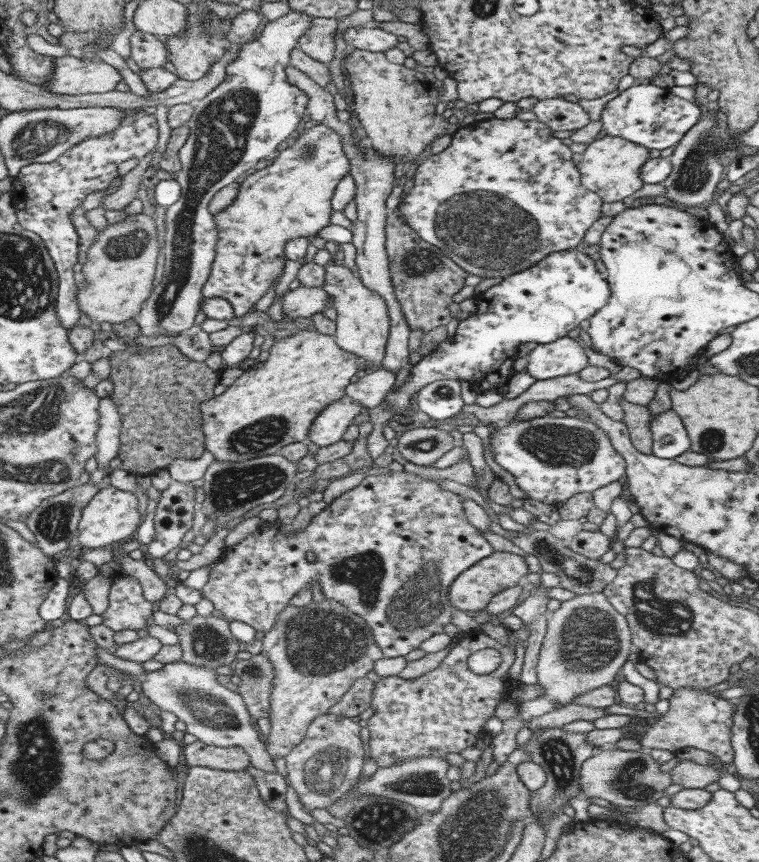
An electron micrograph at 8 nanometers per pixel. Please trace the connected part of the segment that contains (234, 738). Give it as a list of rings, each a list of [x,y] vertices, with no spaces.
[[[181,660],[169,662],[165,663],[159,670],[146,673],[139,681],[138,687],[143,696],[151,701],[153,708],[174,714],[177,720],[181,720],[185,724],[184,731],[195,736],[197,741],[221,748],[238,746],[248,754],[249,762],[252,766],[268,773],[274,771],[273,763],[266,753],[266,748],[259,741],[257,730],[249,723],[250,716],[243,700],[236,692],[227,690],[227,688],[217,682],[217,674],[214,670],[196,667]]]

